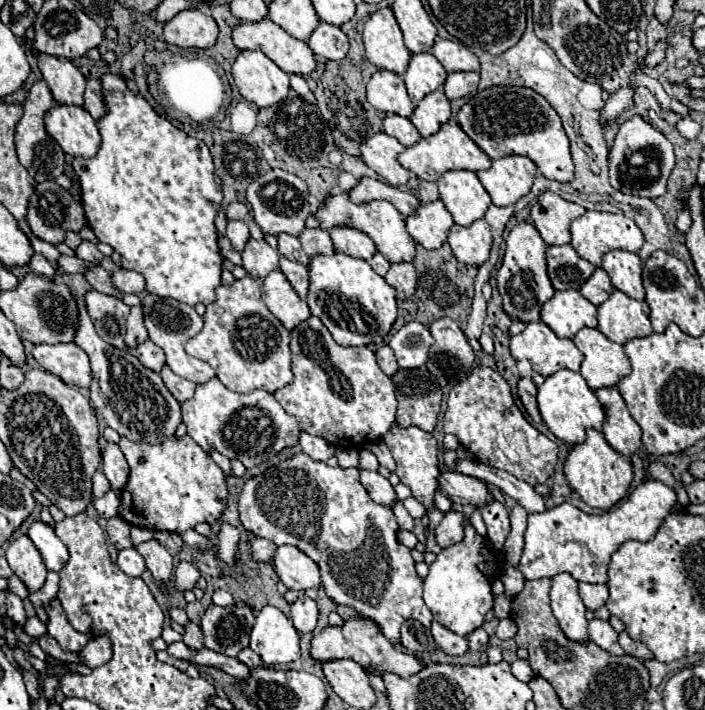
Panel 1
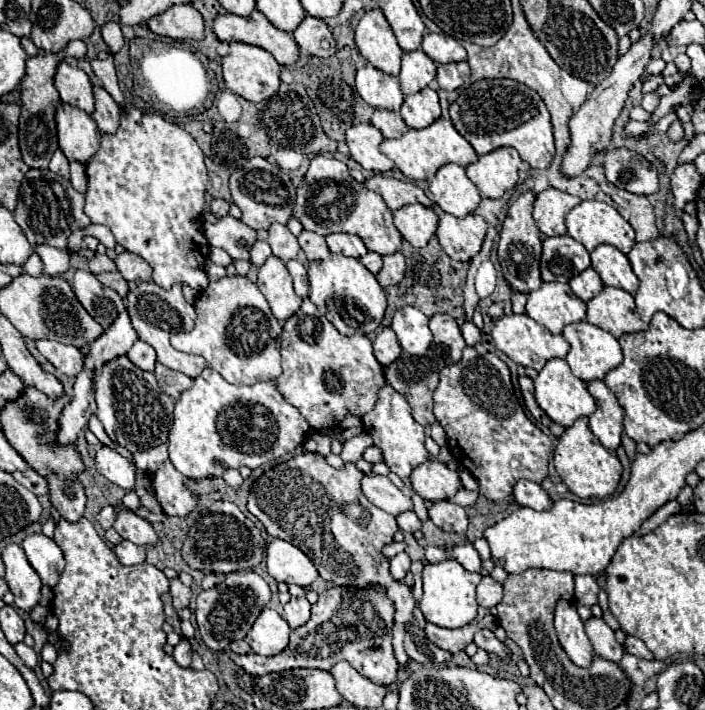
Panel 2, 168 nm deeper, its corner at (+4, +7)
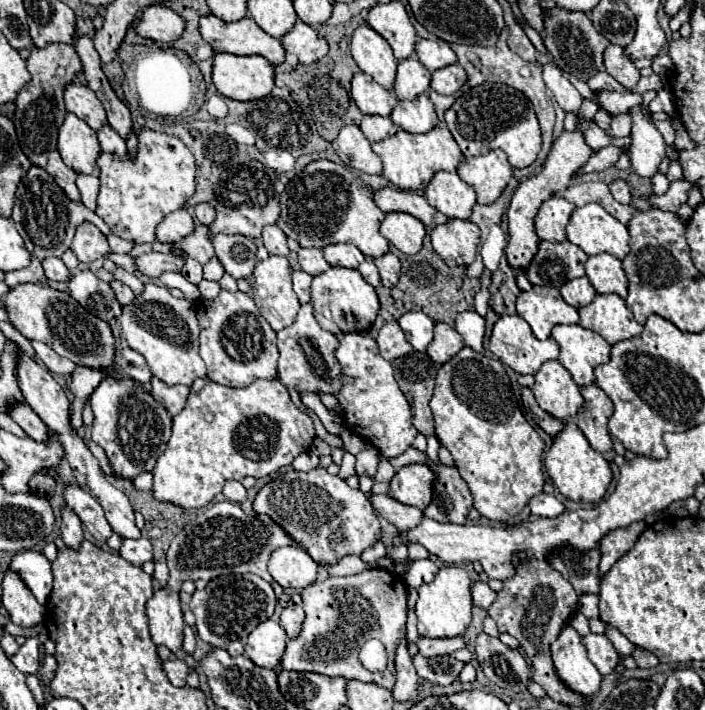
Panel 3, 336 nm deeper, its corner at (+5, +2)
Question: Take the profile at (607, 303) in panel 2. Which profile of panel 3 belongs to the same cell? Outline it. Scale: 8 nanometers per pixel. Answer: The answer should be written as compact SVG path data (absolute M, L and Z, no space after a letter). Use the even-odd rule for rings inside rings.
M598 294L580 310L580 326L598 332L608 344L628 340L642 334L642 326L634 320L626 302L616 294Z

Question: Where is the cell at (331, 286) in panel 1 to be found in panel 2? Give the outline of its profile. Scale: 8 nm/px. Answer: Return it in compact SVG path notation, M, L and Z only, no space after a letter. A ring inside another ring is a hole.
M331 255L327 261L313 261L309 265L309 299L343 335L373 333L387 309L385 291L375 275L359 259L343 255Z

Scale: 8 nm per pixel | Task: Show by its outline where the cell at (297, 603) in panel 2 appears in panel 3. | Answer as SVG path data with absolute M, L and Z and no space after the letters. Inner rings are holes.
M288 604L284 610L282 610L282 616L280 616L280 624L282 628L286 630L288 638L296 638L302 630L302 622L304 622L304 610L302 606L296 606L296 604Z

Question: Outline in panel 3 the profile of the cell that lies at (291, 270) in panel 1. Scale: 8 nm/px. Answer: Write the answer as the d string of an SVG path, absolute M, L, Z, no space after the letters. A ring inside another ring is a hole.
M296 270L292 272L292 282L294 282L294 292L298 294L298 300L302 304L310 302L310 284L312 284L312 276L302 272L302 270Z

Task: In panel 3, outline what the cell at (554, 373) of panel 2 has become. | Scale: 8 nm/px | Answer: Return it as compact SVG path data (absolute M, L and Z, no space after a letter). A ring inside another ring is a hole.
M550 360L542 364L534 378L532 392L538 406L562 422L574 420L574 414L584 406L584 398L570 372L558 360Z

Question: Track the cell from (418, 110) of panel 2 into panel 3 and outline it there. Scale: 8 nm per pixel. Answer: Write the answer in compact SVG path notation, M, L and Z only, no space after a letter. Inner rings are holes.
M420 94L414 100L404 100L398 102L390 114L392 122L398 124L402 130L412 132L412 134L422 134L428 132L436 126L438 116L434 110L432 100L428 98L428 94Z

